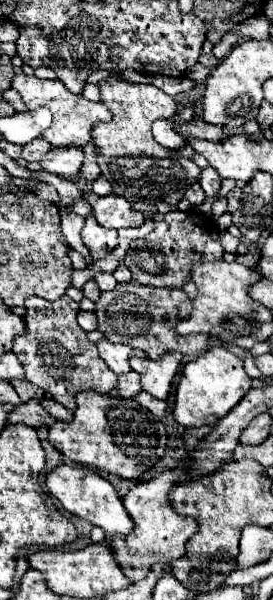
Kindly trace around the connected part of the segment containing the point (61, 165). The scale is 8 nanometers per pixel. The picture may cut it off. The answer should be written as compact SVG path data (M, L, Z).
M51 148L45 154L45 160L39 162L41 170L57 174L61 178L73 178L79 174L83 164L81 148Z

